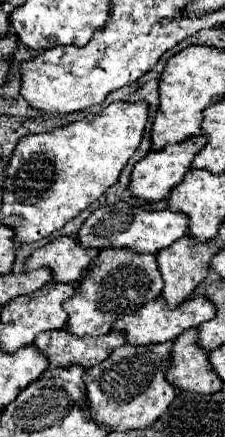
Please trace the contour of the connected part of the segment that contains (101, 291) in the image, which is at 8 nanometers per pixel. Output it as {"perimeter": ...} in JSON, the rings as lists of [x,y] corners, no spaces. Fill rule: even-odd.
{"perimeter":[[[100,249],[98,257],[88,265],[84,279],[76,285],[76,293],[64,303],[64,311],[68,313],[64,329],[76,335],[106,335],[114,321],[136,313],[144,303],[156,299],[162,287],[164,281],[154,255],[132,253],[130,249]]]}

